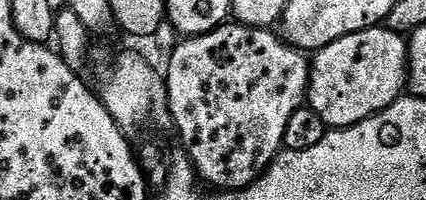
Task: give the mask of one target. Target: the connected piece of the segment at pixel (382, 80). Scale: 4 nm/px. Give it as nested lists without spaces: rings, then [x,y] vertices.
[[[381,25],[369,26],[367,30],[352,32],[313,55],[310,64],[310,84],[308,104],[324,120],[328,128],[339,130],[345,126],[360,124],[374,114],[388,108],[397,98],[403,97],[408,86],[408,42],[399,31],[383,28]]]

